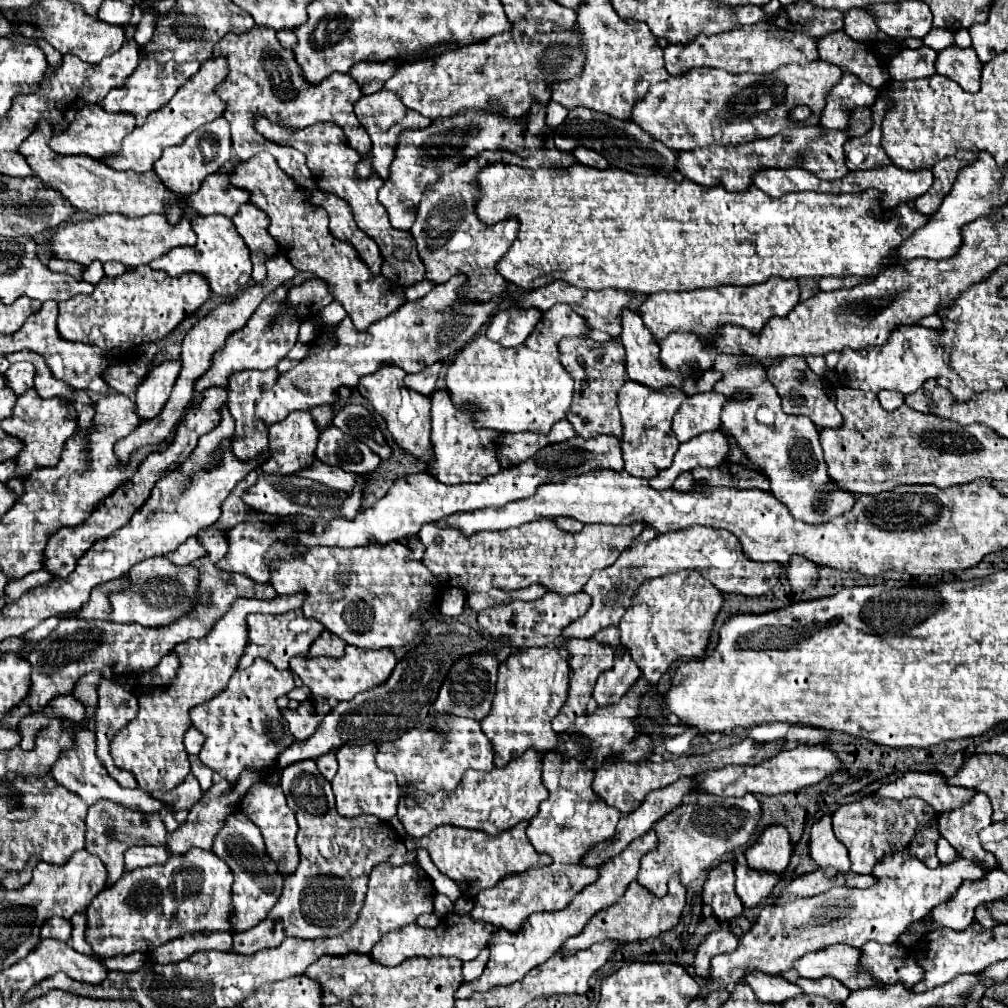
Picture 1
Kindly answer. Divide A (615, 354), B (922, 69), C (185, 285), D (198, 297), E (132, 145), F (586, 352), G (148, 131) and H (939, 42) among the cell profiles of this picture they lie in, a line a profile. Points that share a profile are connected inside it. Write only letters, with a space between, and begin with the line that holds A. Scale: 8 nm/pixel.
A F
B
C D
E G
H

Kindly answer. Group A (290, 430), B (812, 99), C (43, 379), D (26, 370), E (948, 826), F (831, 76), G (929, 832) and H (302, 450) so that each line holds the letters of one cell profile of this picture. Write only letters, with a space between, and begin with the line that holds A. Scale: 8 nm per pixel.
A H
B F
C
D
E
G

